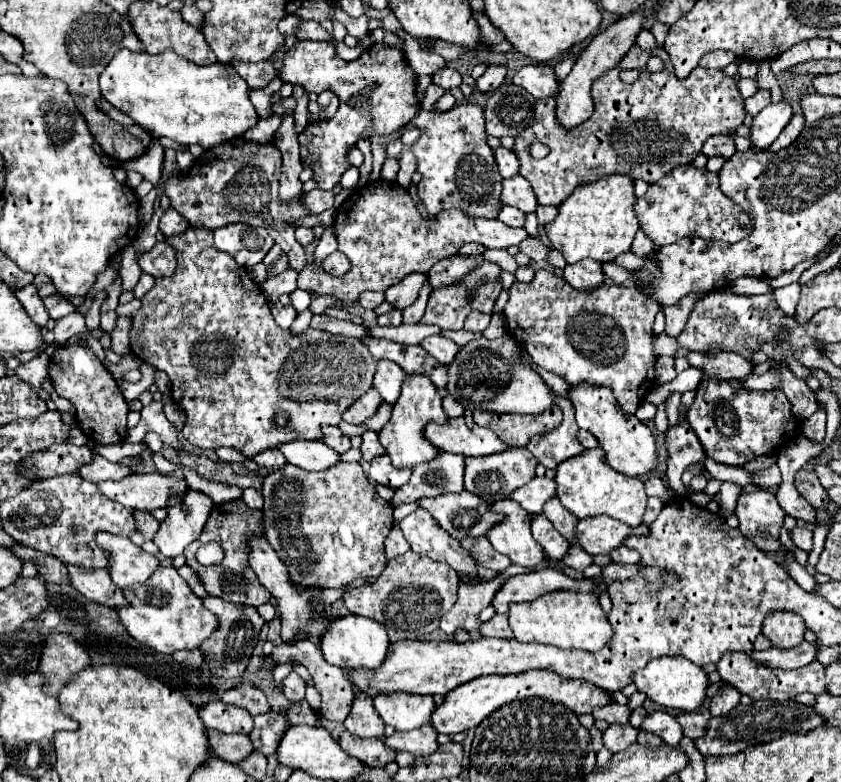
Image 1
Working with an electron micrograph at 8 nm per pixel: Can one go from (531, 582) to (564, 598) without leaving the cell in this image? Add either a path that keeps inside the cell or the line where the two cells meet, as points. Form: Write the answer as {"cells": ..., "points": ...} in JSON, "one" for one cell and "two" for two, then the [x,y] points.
{"cells":"two","points":[[507,614],[512,603],[535,601],[538,597],[556,592],[558,589],[571,589],[582,593],[592,592],[598,596]]}

